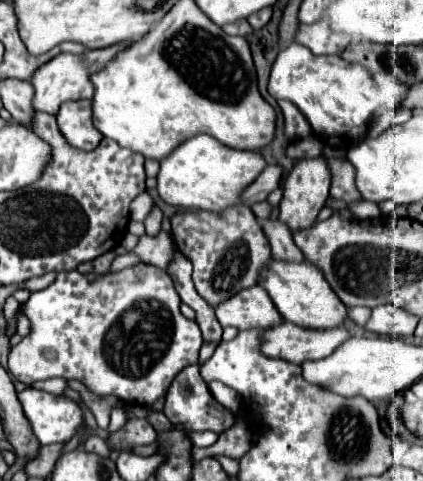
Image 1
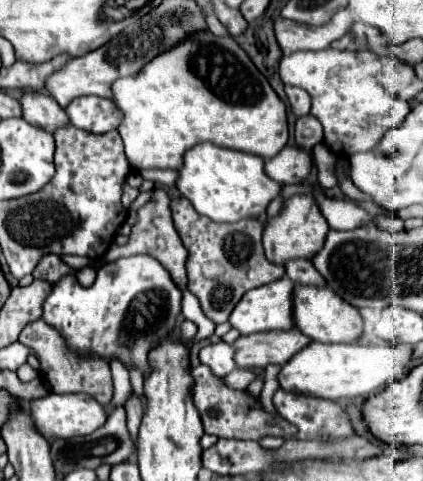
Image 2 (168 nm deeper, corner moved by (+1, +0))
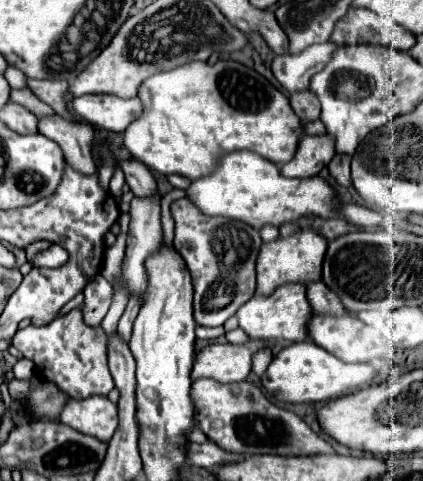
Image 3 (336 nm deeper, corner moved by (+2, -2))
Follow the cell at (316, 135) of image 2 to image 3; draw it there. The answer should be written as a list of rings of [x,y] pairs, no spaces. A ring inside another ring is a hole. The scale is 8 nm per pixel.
[[[308,88],[308,92],[292,92],[290,94],[292,110],[300,116],[302,124],[316,120],[320,116],[320,102],[316,100],[316,94]]]

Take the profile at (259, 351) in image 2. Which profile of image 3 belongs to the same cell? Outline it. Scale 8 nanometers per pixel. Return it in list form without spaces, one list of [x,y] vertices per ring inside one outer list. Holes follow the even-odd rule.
[[[250,340],[248,344],[208,344],[196,352],[192,366],[192,380],[212,378],[216,382],[242,382],[250,374],[252,354],[270,344],[262,340]]]

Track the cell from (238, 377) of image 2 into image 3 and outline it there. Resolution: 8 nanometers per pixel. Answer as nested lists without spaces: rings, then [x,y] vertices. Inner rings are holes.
[[[258,352],[256,356],[252,356],[252,372],[256,376],[262,376],[270,362],[272,362],[272,352]]]

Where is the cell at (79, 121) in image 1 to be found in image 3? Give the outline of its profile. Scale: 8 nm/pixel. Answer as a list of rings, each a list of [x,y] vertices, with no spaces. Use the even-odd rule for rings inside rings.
[[[80,96],[74,98],[74,112],[90,124],[98,124],[112,132],[124,132],[136,116],[142,112],[140,98],[118,98],[118,96]]]

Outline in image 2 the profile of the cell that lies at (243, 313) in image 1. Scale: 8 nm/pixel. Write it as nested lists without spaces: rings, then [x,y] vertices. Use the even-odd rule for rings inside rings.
[[[289,278],[249,290],[233,308],[229,324],[241,334],[289,330],[293,326],[291,290],[293,282]]]

